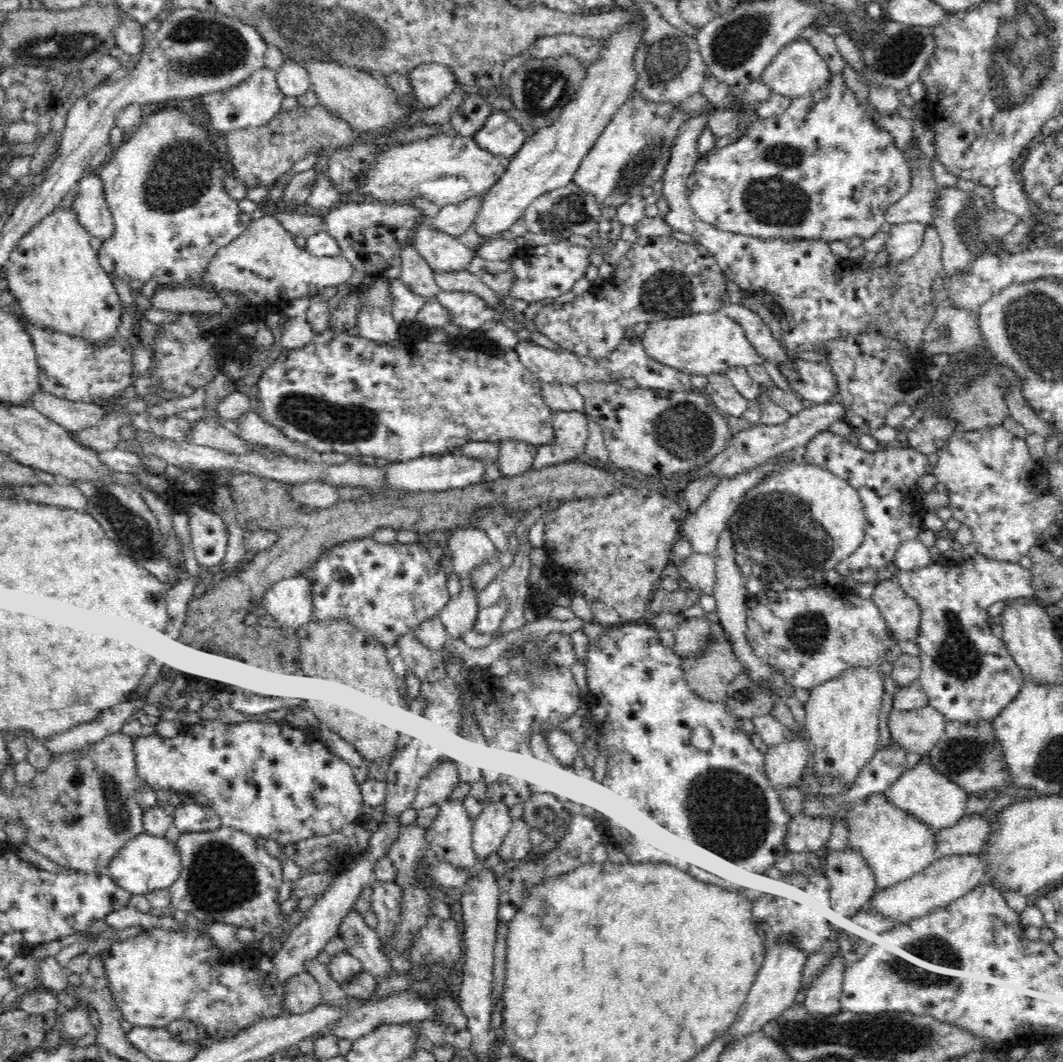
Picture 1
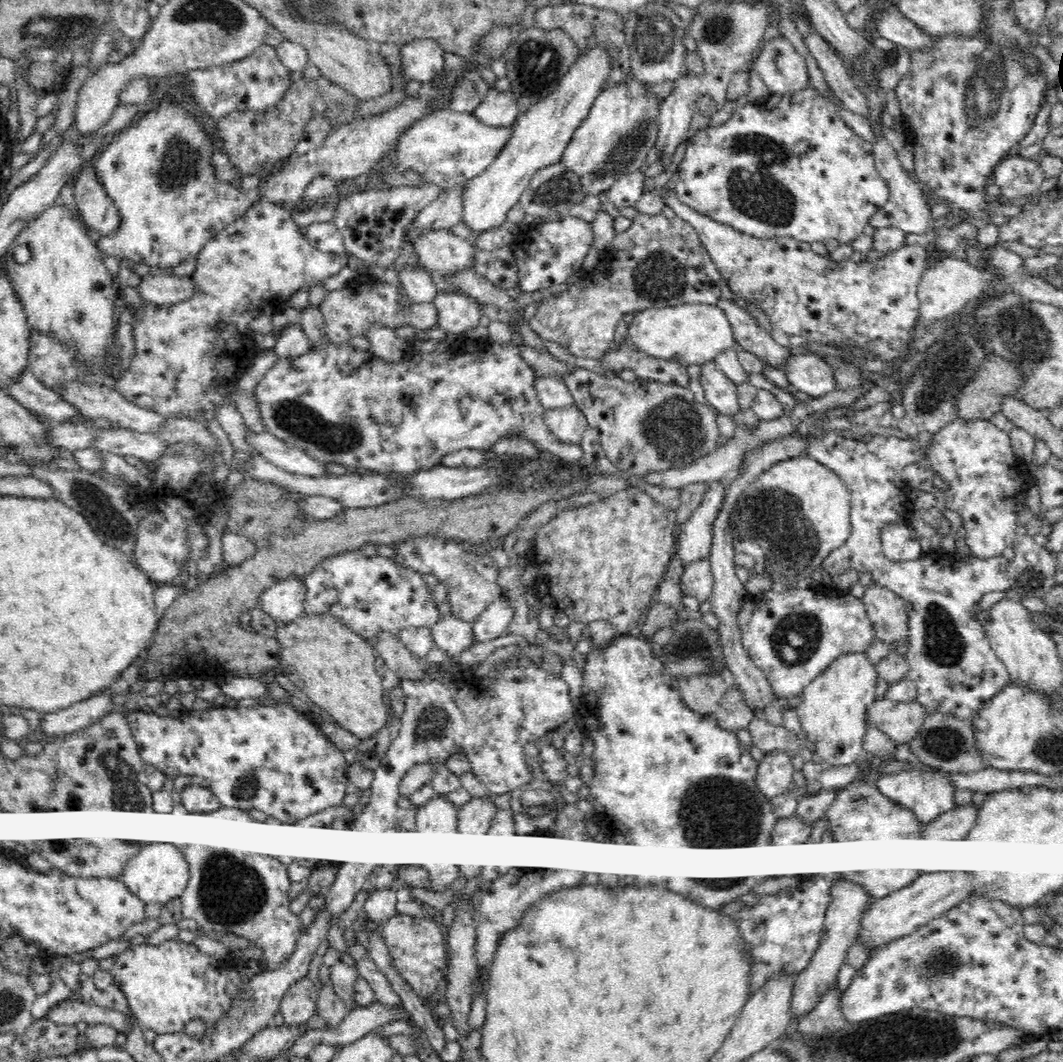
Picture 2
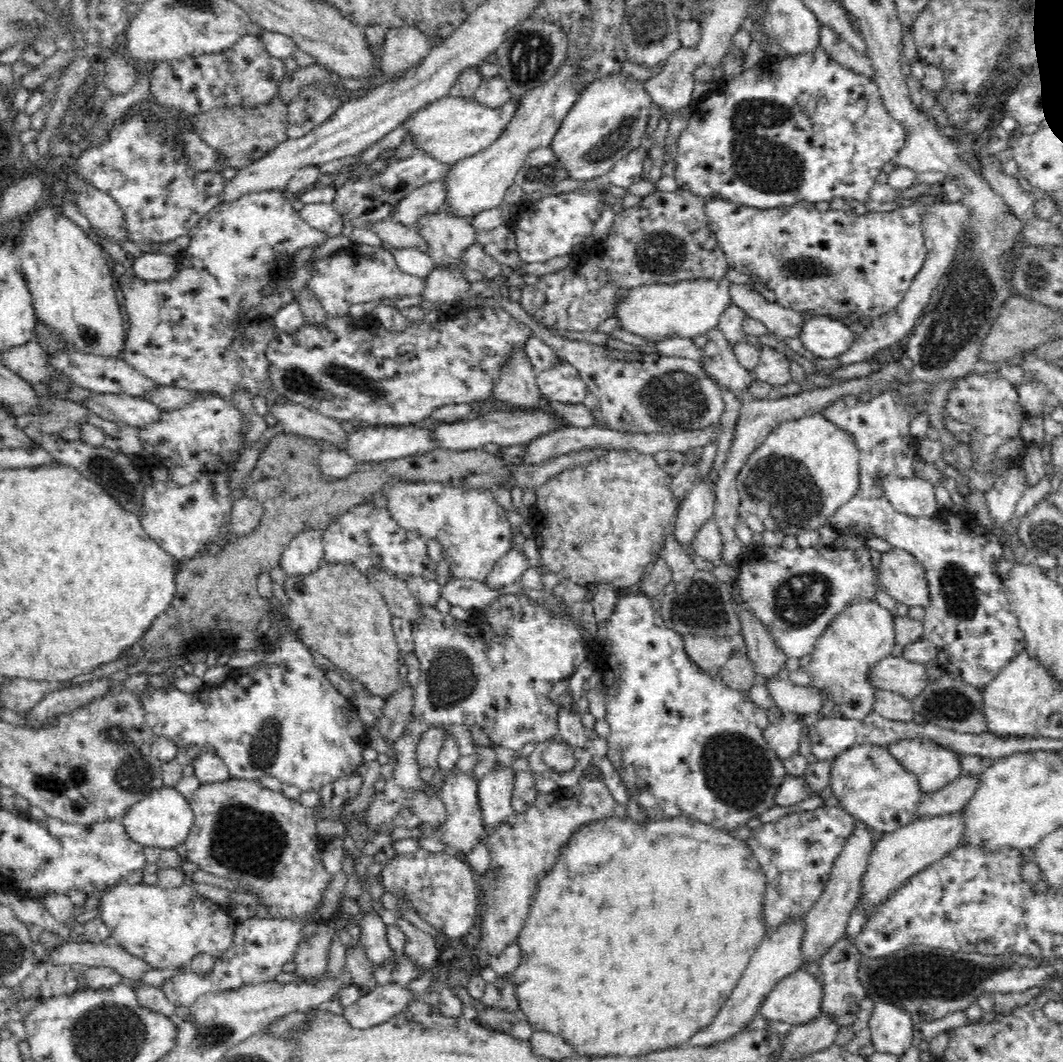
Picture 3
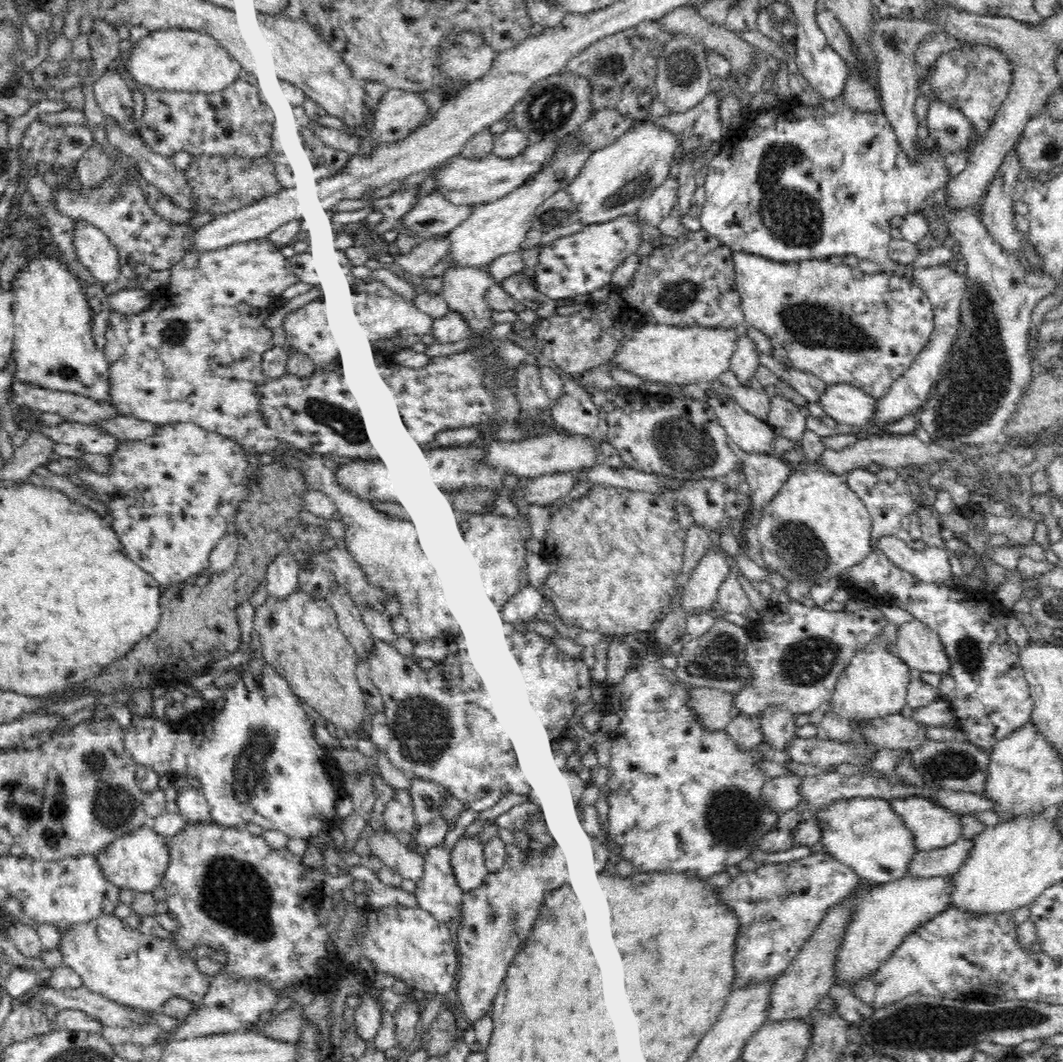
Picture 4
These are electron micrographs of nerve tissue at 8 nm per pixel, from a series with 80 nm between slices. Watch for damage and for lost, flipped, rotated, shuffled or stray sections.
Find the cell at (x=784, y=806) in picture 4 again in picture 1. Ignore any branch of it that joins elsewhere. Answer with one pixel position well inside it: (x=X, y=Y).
(x=785, y=763)

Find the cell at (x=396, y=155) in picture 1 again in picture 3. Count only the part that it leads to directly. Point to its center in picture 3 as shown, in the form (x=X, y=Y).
(x=452, y=130)

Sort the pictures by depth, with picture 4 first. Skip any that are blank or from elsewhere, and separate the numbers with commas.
4, 3, 2, 1

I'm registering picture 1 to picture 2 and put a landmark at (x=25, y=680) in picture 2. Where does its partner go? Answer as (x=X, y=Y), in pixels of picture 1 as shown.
(x=27, y=700)

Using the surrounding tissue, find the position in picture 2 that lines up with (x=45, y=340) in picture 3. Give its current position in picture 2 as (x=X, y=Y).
(x=38, y=361)

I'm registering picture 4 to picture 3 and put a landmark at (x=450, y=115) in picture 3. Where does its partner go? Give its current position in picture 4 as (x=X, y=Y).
(x=461, y=169)

